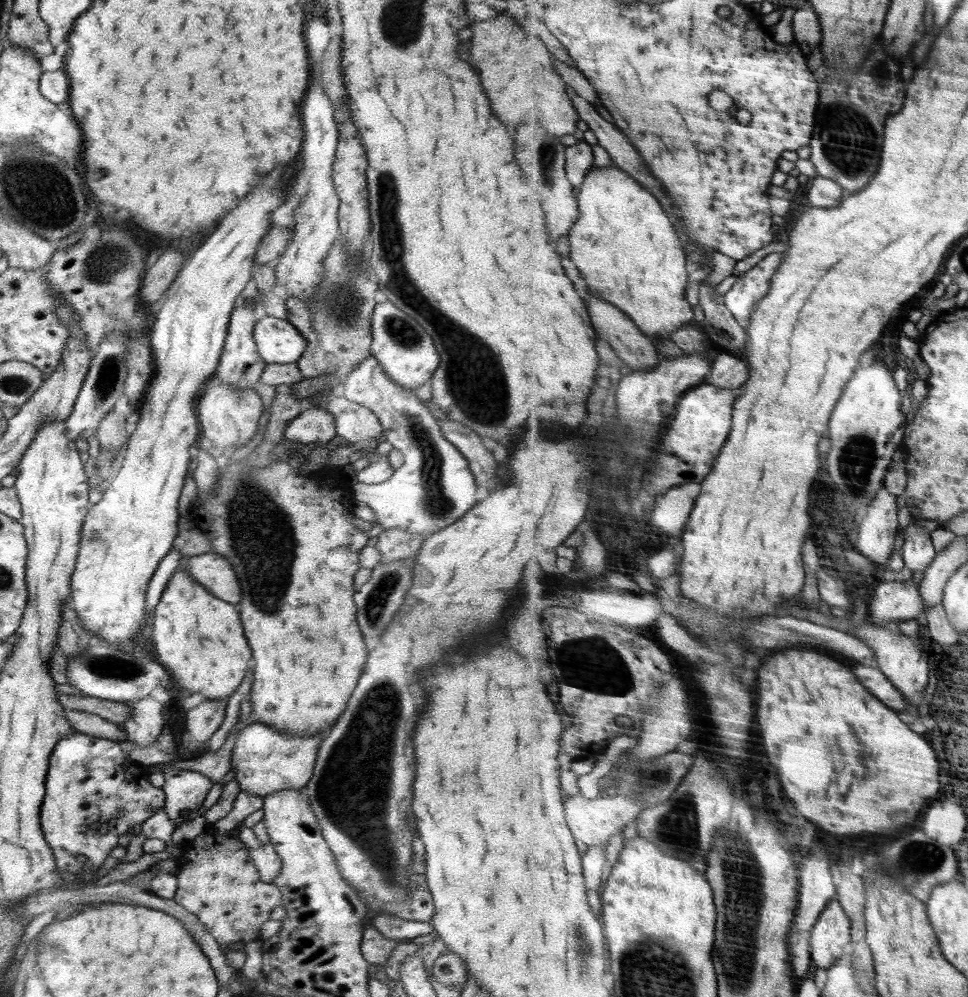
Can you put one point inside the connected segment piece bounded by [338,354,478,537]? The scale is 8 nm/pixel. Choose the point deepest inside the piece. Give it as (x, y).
(434, 487)

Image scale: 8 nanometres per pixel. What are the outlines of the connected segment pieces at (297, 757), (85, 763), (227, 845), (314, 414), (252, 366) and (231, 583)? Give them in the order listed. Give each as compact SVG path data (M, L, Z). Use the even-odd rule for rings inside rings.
M251 723L243 728L233 743L231 768L242 792L264 798L279 790L303 789L313 775L321 736L290 736L273 729L273 725Z
M76 731L66 738L59 738L49 758L45 797L40 811L41 829L52 849L57 871L68 878L88 880L90 872L95 868L107 869L110 851L119 846L120 836L139 829L143 822L164 805L163 788L153 787L148 782L148 773L139 763L126 757L118 742ZM78 854L88 857L84 866L76 861Z
M213 824L207 825L202 834L182 847L174 902L195 914L224 948L230 943L246 944L258 939L262 925L270 920L270 911L282 906L282 891L262 882L236 828L222 833Z
M306 405L303 412L288 423L283 435L292 442L322 448L331 446L336 432L334 415L322 407Z
M244 302L242 305L237 304L232 311L219 365L216 369L217 377L220 379L220 383L224 385L234 385L234 387L242 388L242 390L253 388L254 384L259 382L260 375L264 370L266 364L257 350L253 335L253 328L257 323L256 317L254 317L256 305L254 302Z
M212 551L194 556L182 557L180 568L186 569L195 581L198 581L216 598L222 598L230 604L238 604L240 584L236 572L232 570L230 562Z

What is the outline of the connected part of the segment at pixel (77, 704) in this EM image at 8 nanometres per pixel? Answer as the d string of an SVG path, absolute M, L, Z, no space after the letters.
M59 693L58 700L66 710L82 710L90 712L104 718L108 722L113 722L117 726L124 725L131 708L121 702L113 700L102 700L91 696L80 696Z

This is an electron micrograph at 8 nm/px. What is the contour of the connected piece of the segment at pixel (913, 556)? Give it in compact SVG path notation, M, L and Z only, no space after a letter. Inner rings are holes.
M914 519L911 526L904 530L905 564L913 572L928 572L939 556L939 552L934 548L931 531L932 526L920 519Z

